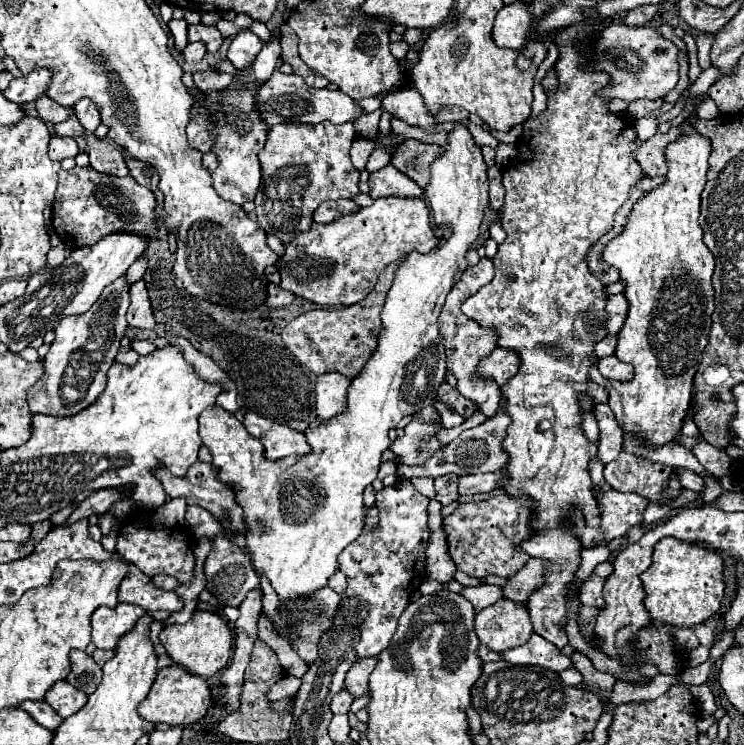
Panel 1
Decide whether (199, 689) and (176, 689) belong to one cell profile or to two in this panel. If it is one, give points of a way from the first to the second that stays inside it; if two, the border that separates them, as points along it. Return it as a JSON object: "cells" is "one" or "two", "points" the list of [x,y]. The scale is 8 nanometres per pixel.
{"cells":"one","points":[[191,683]]}

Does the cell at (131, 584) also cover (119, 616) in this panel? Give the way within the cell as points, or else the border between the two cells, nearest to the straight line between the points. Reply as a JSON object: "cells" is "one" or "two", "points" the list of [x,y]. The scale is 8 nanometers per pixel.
{"cells":"two","points":[[118,603],[134,604],[135,606],[140,606],[141,608],[143,608],[143,610],[146,610],[146,612]]}

